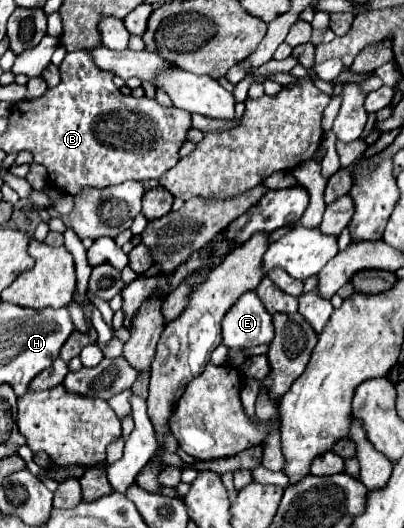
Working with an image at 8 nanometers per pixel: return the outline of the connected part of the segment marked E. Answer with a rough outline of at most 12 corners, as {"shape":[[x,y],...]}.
{"shape":[[254,291],[244,293],[222,321],[230,349],[264,345],[272,315]]}

